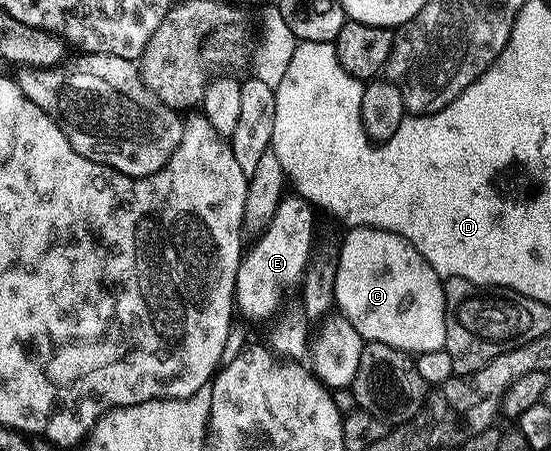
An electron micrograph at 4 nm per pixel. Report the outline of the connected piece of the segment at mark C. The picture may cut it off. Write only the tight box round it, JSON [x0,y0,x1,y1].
[335,226,445,356]

